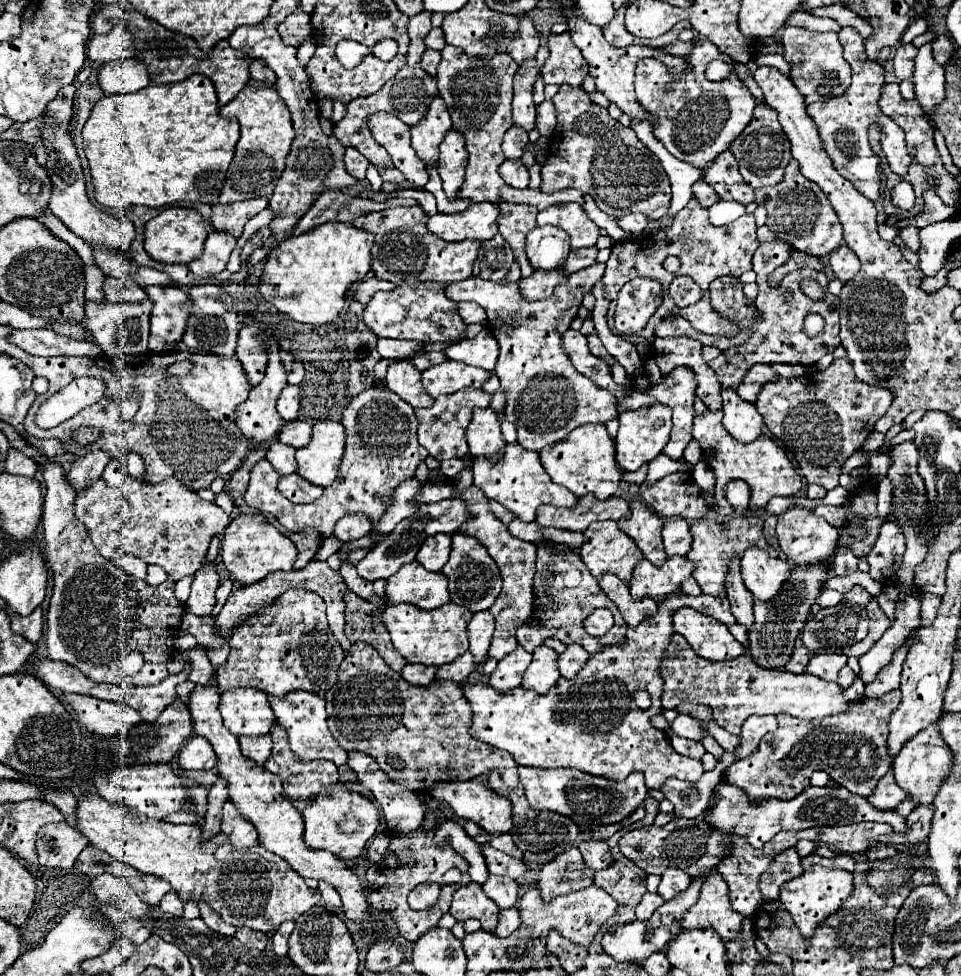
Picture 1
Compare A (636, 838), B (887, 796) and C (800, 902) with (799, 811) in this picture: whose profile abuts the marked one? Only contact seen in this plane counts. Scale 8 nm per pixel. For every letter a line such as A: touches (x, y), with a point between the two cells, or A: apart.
A: touches (707, 822)
B: touches (877, 807)
C: apart

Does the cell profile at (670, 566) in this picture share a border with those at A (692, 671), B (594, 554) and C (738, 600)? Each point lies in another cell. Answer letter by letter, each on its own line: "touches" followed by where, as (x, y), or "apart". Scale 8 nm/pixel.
A: apart
B: touches (633, 569)
C: apart

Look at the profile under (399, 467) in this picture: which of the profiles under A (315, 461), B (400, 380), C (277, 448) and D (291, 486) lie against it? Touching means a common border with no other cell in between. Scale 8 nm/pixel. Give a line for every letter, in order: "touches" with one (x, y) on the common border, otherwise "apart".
A: touches (342, 455)
B: touches (400, 398)
C: touches (273, 467)
D: touches (294, 501)

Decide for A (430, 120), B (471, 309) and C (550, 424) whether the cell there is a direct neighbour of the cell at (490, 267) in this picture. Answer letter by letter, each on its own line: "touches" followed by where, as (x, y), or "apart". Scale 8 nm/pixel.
A: apart
B: apart
C: touches (488, 280)

